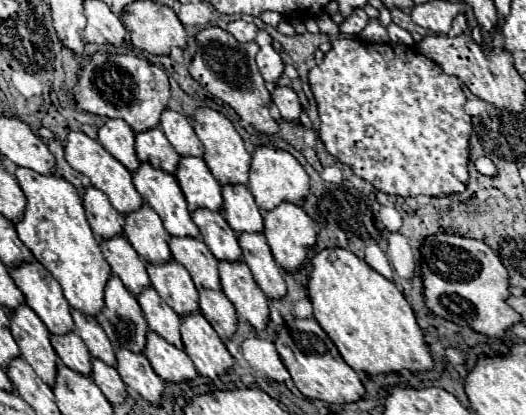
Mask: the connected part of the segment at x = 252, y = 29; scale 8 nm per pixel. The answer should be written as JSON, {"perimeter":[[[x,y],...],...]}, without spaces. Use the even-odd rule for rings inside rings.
{"perimeter":[[[235,20],[227,24],[227,30],[239,40],[239,42],[253,42],[255,34],[257,34],[257,26],[245,20]]]}

